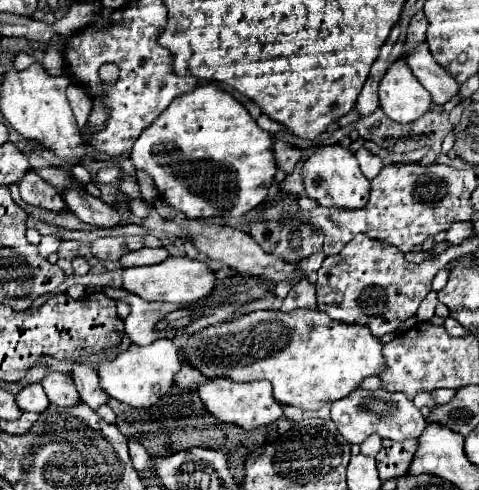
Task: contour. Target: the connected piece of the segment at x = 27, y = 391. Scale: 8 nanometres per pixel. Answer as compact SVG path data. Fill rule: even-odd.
M30 383L24 389L20 389L16 393L16 403L22 411L34 411L34 413L44 411L50 405L50 401L44 395L44 389L40 387L40 383Z

